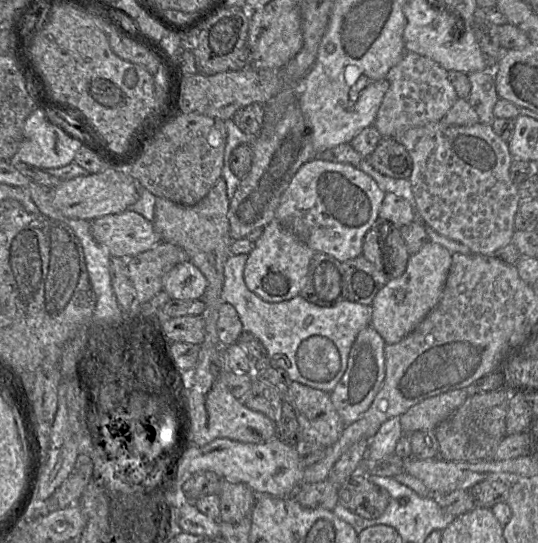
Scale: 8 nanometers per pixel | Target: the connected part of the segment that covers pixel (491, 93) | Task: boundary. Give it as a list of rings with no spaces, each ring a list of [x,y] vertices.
[[[486,69],[483,71],[467,74],[471,89],[467,98],[479,117],[480,124],[492,124],[495,119],[493,108],[499,99],[494,80],[494,70]]]

